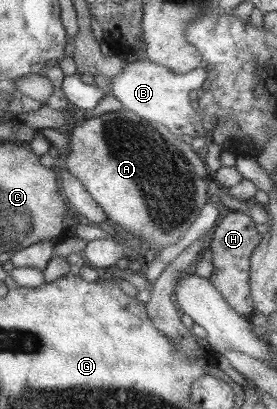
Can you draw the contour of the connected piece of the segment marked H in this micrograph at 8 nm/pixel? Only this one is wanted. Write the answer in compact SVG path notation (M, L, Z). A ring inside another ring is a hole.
M226 211L220 223L212 229L212 242L208 248L212 253L212 272L208 281L218 289L224 301L248 321L253 321L255 313L249 289L249 259L254 248L261 242L261 234L256 231L254 224L242 212Z

